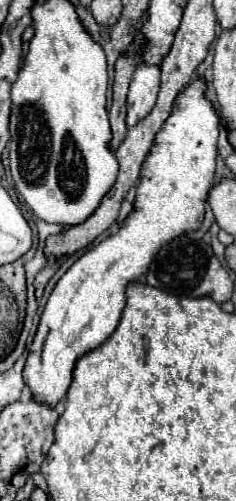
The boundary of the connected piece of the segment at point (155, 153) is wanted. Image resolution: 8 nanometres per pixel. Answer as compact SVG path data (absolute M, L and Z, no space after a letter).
M193 80L175 102L175 108L167 122L163 124L161 132L155 136L155 146L151 148L143 170L141 180L137 186L137 200L135 210L127 216L123 226L117 234L105 238L91 250L87 250L57 282L53 288L47 306L43 310L37 334L29 346L29 356L23 370L23 380L31 388L33 400L45 406L55 408L61 398L67 394L67 388L71 384L71 372L79 356L85 352L97 348L103 344L117 328L121 312L125 308L125 288L129 282L139 280L149 264L151 258L159 252L159 248L167 242L171 242L175 236L181 236L185 232L197 230L203 222L205 214L205 198L209 194L213 172L215 172L215 156L217 156L217 136L219 136L219 114L215 112L211 100L205 96L205 82Z

